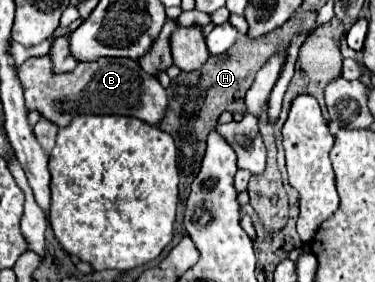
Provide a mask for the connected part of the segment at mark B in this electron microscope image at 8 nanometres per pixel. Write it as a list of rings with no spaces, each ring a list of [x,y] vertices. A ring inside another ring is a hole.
[[[50,56],[30,58],[18,68],[18,76],[24,86],[24,98],[28,110],[38,110],[44,118],[64,128],[72,116],[78,114],[116,114],[140,118],[146,124],[158,124],[168,108],[166,90],[160,82],[146,74],[138,62],[130,58],[100,58],[96,62],[80,62],[76,70],[64,74],[52,74]]]

